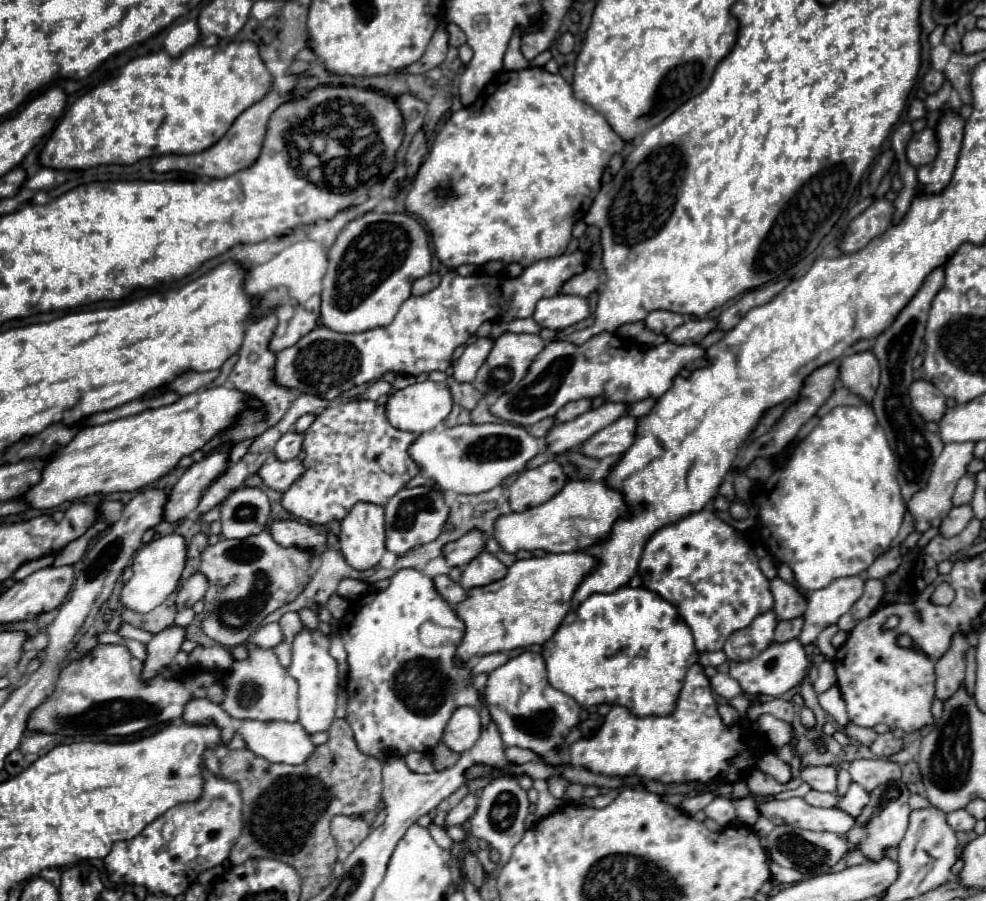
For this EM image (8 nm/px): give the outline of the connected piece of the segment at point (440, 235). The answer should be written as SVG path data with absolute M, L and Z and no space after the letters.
M524 68L518 72L500 70L500 74L496 74L492 78L492 82L482 90L482 94L478 96L478 100L472 106L454 112L452 118L444 124L442 132L434 140L434 146L432 146L428 158L422 162L422 166L414 178L412 190L408 192L408 198L406 198L406 210L410 214L418 214L428 224L434 246L436 246L436 256L448 268L458 268L460 264L482 266L490 260L502 260L506 264L518 262L520 266L528 266L542 258L562 256L572 240L572 226L574 226L574 224L566 224L566 216L568 216L568 220L582 220L588 214L588 210L600 190L602 172L604 172L606 164L610 162L610 158L614 154L622 152L622 146L624 146L622 138L612 130L612 126L608 126L608 120L600 112L596 112L592 106L588 106L586 102L580 102L574 96L572 86L560 74L550 74L544 68Z

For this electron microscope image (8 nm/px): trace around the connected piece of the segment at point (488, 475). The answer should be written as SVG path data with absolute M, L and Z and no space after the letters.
M510 422L504 424L464 424L444 432L426 432L416 438L408 454L432 476L442 490L454 490L458 494L480 494L500 486L512 474L524 470L524 466L540 452L540 440L534 438L528 428Z

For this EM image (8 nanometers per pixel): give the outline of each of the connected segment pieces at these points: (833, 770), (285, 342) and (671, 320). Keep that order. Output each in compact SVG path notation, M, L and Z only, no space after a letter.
M812 766L812 768L802 770L800 778L818 792L836 792L838 768L836 766Z
M316 294L310 300L306 300L304 304L296 306L296 314L288 322L286 334L280 338L272 338L270 350L280 352L288 346L294 346L304 334L308 334L310 330L314 330L318 326L318 318L320 318L320 296Z
M654 310L644 318L644 326L652 332L658 334L670 334L676 326L684 324L684 316L676 314L676 312L666 312L666 310Z

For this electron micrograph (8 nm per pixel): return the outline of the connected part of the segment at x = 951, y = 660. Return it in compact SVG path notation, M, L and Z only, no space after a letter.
M956 634L952 638L950 650L938 660L936 664L936 698L946 700L964 682L964 670L966 670L966 652L968 652L968 640L962 634Z

